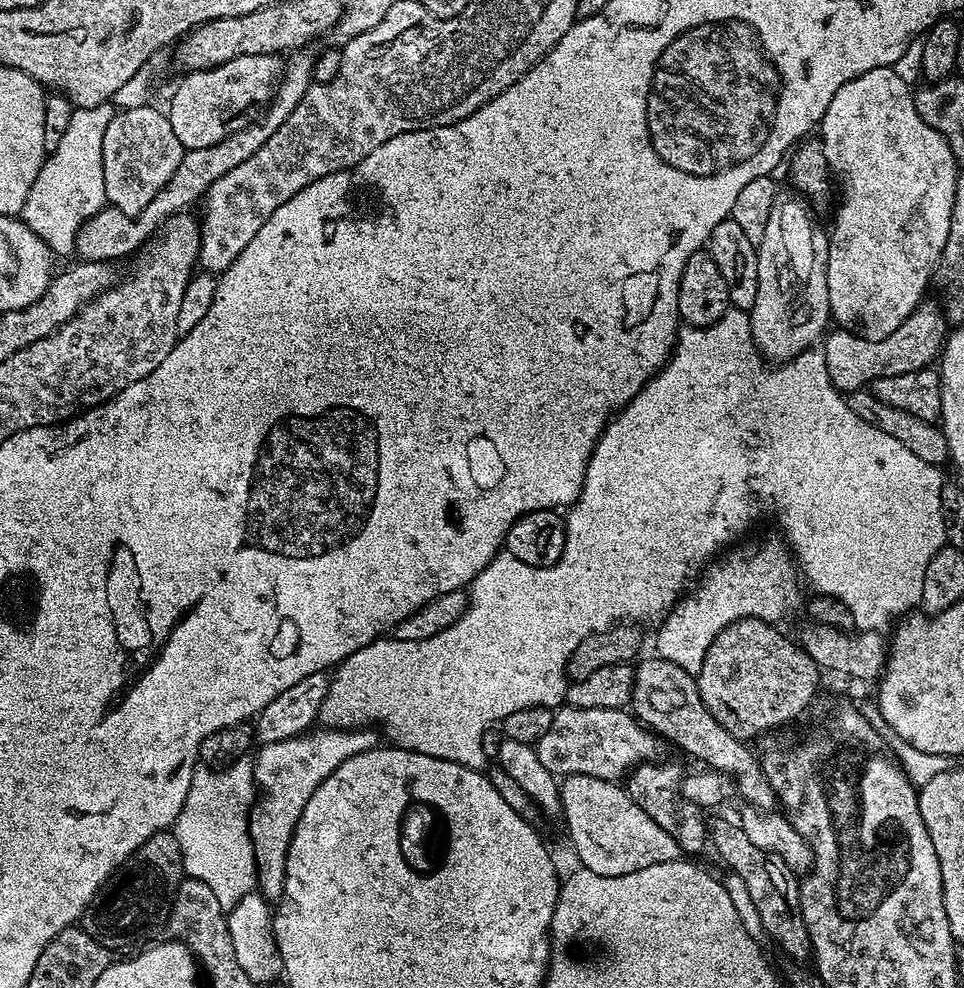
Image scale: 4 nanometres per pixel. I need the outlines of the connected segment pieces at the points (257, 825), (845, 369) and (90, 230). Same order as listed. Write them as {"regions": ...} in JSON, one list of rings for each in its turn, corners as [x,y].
{"regions":[[[[321,727],[320,732],[317,730],[309,730],[304,733],[303,736],[290,737],[289,740],[274,742],[273,744],[261,744],[259,745],[256,760],[252,764],[252,779],[255,780],[256,786],[259,792],[259,800],[254,808],[254,815],[250,820],[250,831],[252,833],[252,845],[256,851],[256,878],[258,881],[258,888],[261,893],[269,901],[279,901],[280,895],[284,892],[284,875],[286,874],[286,854],[288,853],[288,847],[290,846],[290,838],[294,834],[294,830],[298,826],[298,818],[302,818],[302,810],[306,806],[306,802],[310,802],[310,794],[314,794],[314,790],[318,790],[318,786],[322,786],[322,782],[326,778],[330,778],[330,774],[334,774],[334,770],[338,770],[338,766],[342,766],[342,762],[346,762],[346,758],[354,758],[354,754],[362,754],[366,750],[377,747],[378,740],[376,740],[375,731],[361,730],[358,728],[326,728]]],[[[924,302],[910,314],[910,318],[906,318],[906,322],[902,322],[902,326],[898,326],[898,330],[894,330],[894,334],[890,334],[890,338],[867,340],[853,332],[829,331],[823,337],[822,347],[832,384],[841,394],[849,394],[867,389],[878,378],[910,374],[929,367],[941,355],[946,343],[944,324],[946,317],[943,311]]],[[[296,54],[291,57],[292,60],[283,65],[282,79],[276,86],[274,95],[271,97],[268,109],[264,112],[264,117],[257,124],[248,124],[245,128],[240,128],[237,132],[229,134],[225,140],[220,140],[217,144],[204,144],[201,148],[189,147],[184,153],[182,162],[178,165],[178,170],[174,171],[174,176],[165,184],[165,188],[159,190],[155,194],[153,201],[136,217],[130,217],[122,213],[120,209],[111,206],[105,206],[100,212],[94,214],[89,220],[81,226],[80,232],[76,236],[75,255],[81,261],[85,260],[107,260],[109,262],[117,262],[123,256],[128,256],[131,252],[139,253],[141,249],[147,245],[148,241],[159,231],[161,225],[169,216],[174,216],[178,212],[191,209],[192,203],[199,201],[204,193],[208,191],[210,186],[214,186],[214,182],[218,182],[218,178],[222,178],[226,174],[230,174],[230,170],[234,170],[234,166],[242,166],[242,162],[246,162],[246,158],[254,155],[258,149],[266,142],[266,138],[270,138],[270,134],[274,134],[274,130],[278,130],[278,126],[282,126],[282,122],[286,122],[286,118],[290,118],[290,114],[294,110],[294,106],[298,106],[298,102],[302,102],[302,98],[306,94],[306,90],[314,82],[312,78],[313,57],[300,56],[304,54]]]]}

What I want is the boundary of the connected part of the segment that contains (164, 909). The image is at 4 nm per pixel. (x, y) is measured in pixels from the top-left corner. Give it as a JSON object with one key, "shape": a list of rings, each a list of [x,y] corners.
{"shape":[[[171,831],[154,834],[125,863],[121,864],[118,871],[109,879],[108,883],[96,893],[92,903],[84,911],[82,927],[94,942],[98,942],[104,948],[117,950],[116,948],[128,948],[131,944],[143,945],[151,941],[159,928],[163,929],[168,923],[168,915],[172,909],[172,895],[178,890],[183,880],[184,863],[182,862],[182,850],[178,846],[178,838]]]}

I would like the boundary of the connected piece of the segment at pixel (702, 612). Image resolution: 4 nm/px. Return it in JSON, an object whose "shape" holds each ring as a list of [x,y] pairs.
{"shape":[[[783,543],[780,544],[766,545],[749,560],[744,552],[729,551],[711,561],[691,591],[677,599],[672,609],[659,621],[655,655],[666,662],[674,662],[674,666],[682,666],[682,670],[696,674],[699,673],[714,638],[726,626],[739,620],[780,622],[787,612],[794,611],[800,604],[802,576],[795,567],[780,568],[790,560],[789,549]]]}

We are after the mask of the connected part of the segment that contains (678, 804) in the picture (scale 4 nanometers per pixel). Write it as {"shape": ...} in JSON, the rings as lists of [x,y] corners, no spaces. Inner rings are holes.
{"shape":[[[660,763],[640,764],[627,773],[626,787],[630,798],[634,798],[634,802],[638,802],[638,806],[642,806],[642,810],[646,810],[646,814],[650,814],[650,818],[654,818],[654,822],[658,822],[658,826],[662,826],[662,830],[666,830],[666,834],[678,842],[681,853],[700,852],[704,843],[707,845],[710,840],[710,828],[706,820],[704,824],[705,813],[680,793],[682,771],[679,766]]]}

